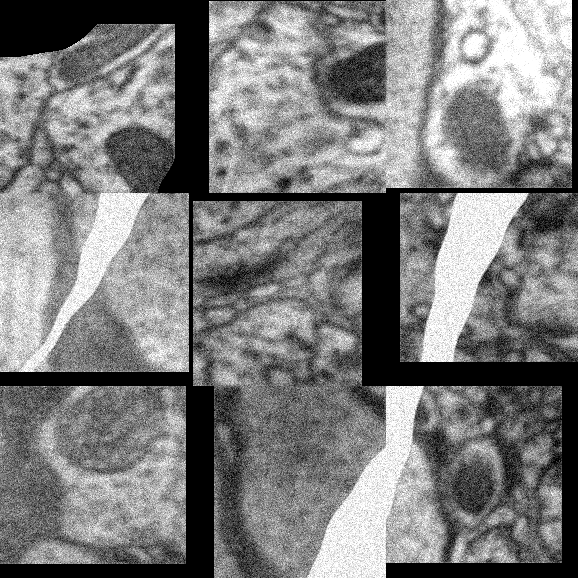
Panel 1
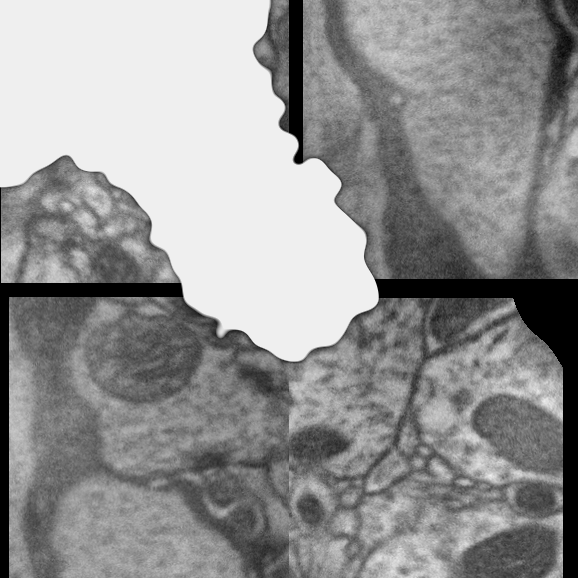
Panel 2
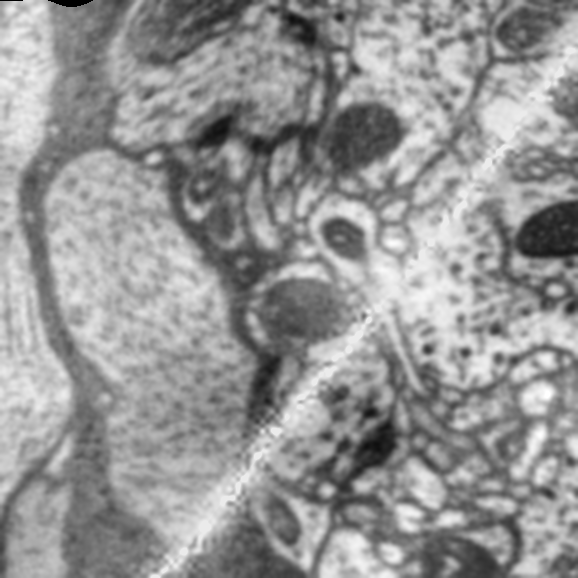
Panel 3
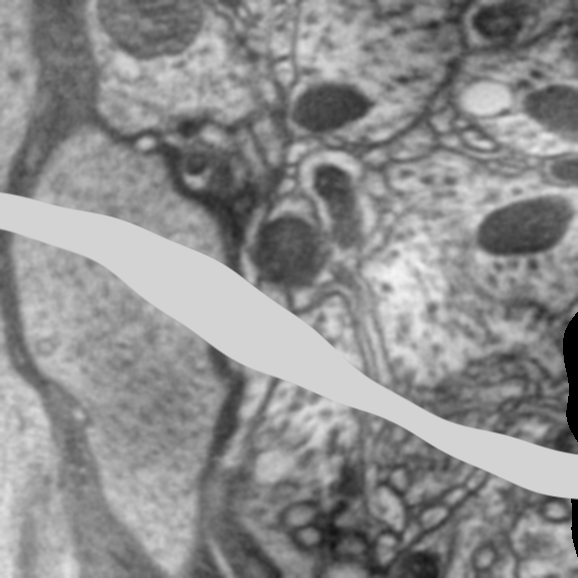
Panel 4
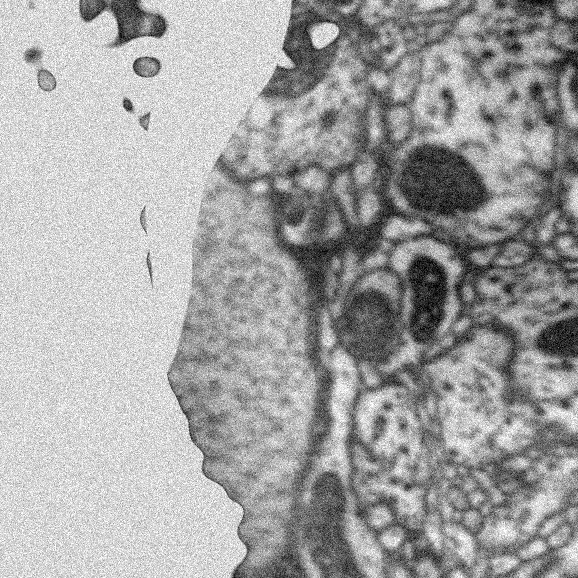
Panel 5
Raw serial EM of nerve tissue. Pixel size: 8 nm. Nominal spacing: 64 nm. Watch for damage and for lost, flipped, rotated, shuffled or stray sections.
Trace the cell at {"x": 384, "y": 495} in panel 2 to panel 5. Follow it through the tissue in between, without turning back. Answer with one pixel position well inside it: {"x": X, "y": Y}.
{"x": 572, "y": 342}

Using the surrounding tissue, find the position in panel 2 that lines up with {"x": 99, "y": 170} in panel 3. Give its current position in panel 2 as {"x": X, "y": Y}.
{"x": 100, "y": 497}

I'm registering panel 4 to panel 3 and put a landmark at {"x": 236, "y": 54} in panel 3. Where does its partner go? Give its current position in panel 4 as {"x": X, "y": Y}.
{"x": 191, "y": 75}

